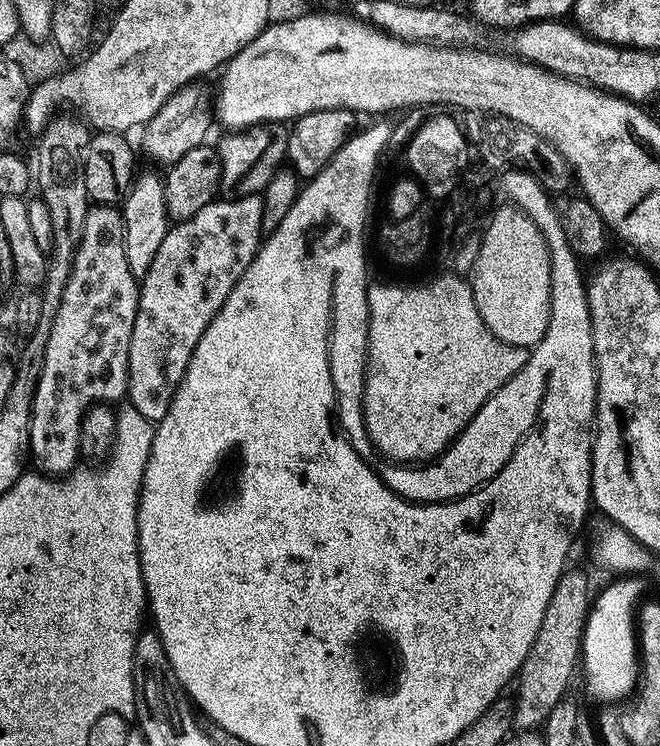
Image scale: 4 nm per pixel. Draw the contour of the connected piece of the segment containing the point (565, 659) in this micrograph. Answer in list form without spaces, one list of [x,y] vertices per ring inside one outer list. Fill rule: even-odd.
[[[538,626],[538,634],[530,646],[530,650],[524,659],[524,665],[520,667],[515,677],[516,684],[516,709],[511,709],[510,716],[520,728],[536,728],[547,721],[548,715],[554,710],[554,706],[565,699],[568,688],[568,679],[572,671],[578,668],[581,652],[570,652],[568,642],[568,630],[564,628],[544,628]]]

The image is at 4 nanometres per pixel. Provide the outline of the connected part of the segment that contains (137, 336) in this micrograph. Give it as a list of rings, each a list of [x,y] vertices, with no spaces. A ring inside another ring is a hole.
[[[259,195],[227,199],[217,199],[198,210],[198,214],[190,219],[173,223],[154,256],[151,268],[142,279],[136,321],[130,338],[126,400],[130,407],[138,410],[138,414],[147,420],[158,422],[170,410],[174,394],[184,380],[188,363],[202,334],[220,313],[230,290],[234,290],[262,244],[260,227],[263,199]]]

